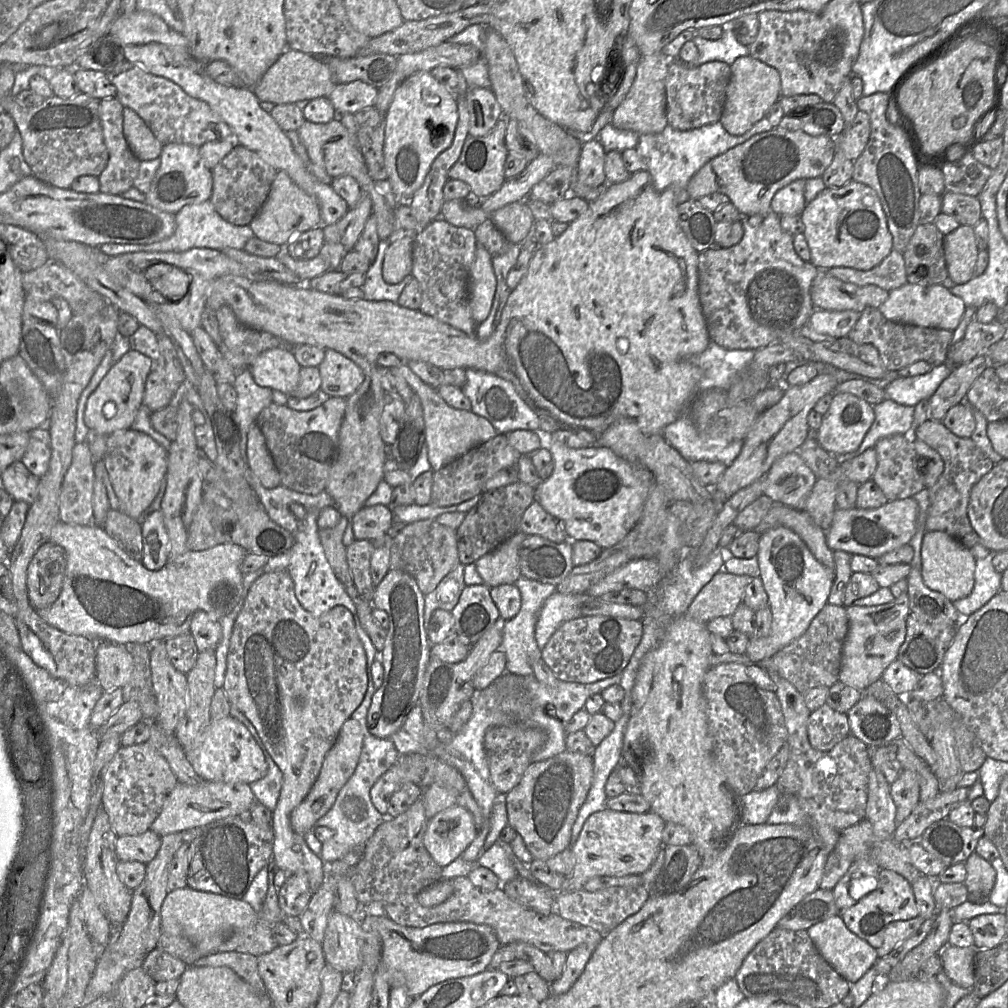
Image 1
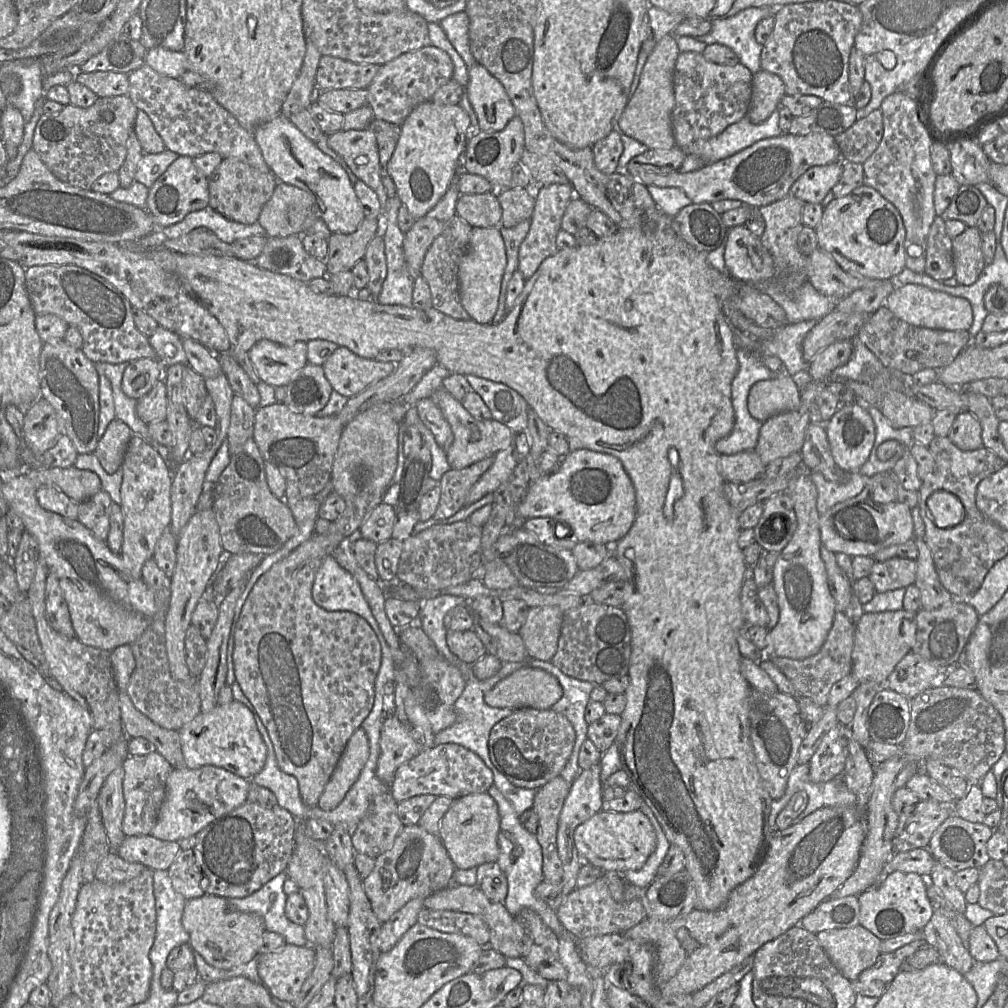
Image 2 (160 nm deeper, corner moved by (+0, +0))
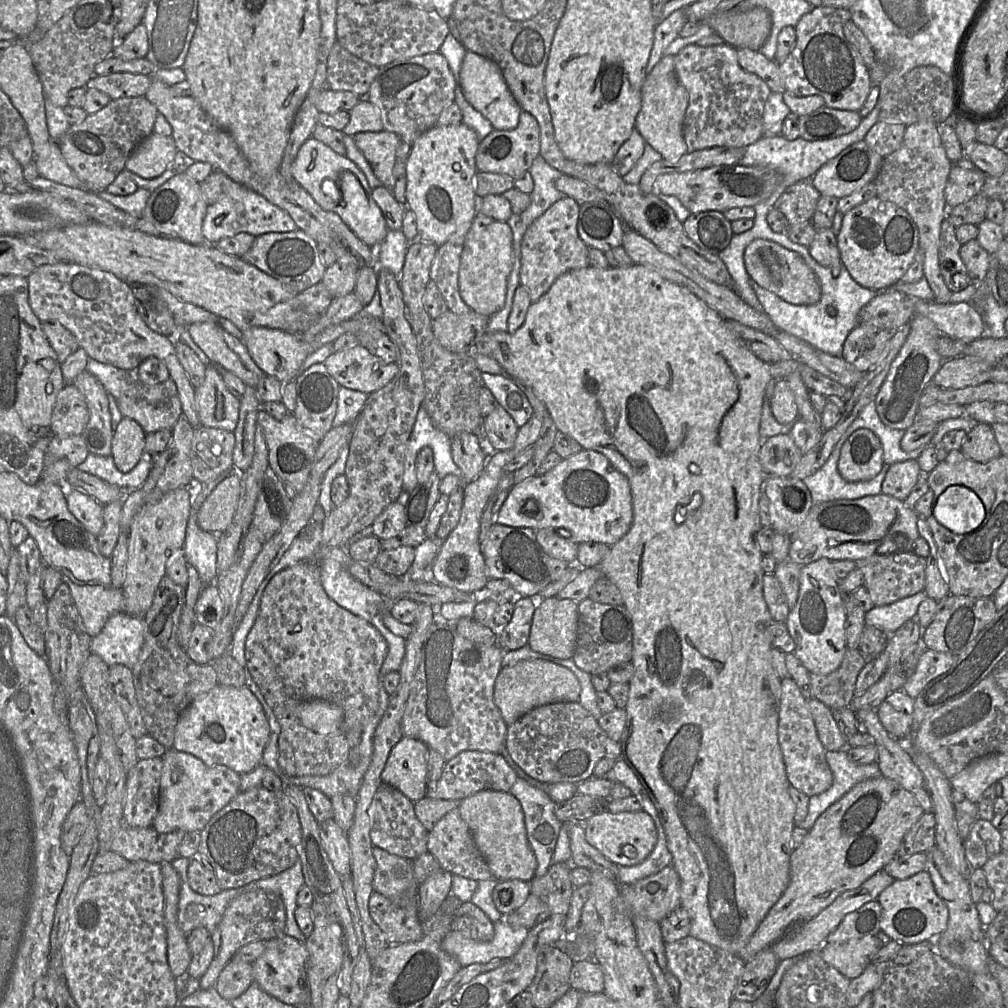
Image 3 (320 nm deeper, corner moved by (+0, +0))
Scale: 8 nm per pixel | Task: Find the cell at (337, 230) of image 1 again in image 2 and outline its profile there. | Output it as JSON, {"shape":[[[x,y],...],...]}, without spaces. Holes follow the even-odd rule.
{"shape":[[[365,217],[357,230],[350,234],[332,233],[328,238],[328,255],[326,258],[327,274],[351,271],[353,266],[364,258],[369,242],[375,237],[378,219]]]}

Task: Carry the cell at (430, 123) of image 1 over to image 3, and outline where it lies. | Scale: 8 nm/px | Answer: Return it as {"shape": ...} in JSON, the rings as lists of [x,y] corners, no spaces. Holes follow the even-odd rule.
{"shape":[[[465,123],[435,125],[411,145],[406,161],[406,203],[416,215],[418,236],[440,246],[462,226],[471,226],[476,216],[474,177],[479,140]]]}

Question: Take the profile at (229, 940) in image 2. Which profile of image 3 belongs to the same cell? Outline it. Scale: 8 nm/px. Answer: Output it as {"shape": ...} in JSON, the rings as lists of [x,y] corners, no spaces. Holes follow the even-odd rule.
{"shape":[[[233,957],[221,972],[215,988],[225,1000],[231,1002],[245,993],[253,982],[253,964]]]}

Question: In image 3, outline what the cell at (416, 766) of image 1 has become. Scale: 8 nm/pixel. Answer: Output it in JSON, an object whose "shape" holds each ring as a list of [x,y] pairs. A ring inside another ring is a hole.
{"shape":[[[463,751],[445,762],[442,776],[439,780],[435,782],[428,781],[425,797],[461,802],[482,790],[509,792],[517,779],[517,773],[501,754]]]}

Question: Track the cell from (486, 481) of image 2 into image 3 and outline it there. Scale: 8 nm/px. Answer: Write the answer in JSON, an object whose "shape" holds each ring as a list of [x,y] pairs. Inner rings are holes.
{"shape":[[[533,415],[527,424],[519,429],[515,444],[511,449],[491,453],[481,474],[470,482],[464,482],[466,485],[464,486],[464,498],[460,519],[447,539],[441,544],[440,551],[430,570],[430,578],[432,580],[441,585],[467,593],[474,593],[482,590],[486,586],[488,576],[486,574],[479,540],[482,513],[501,477],[505,474],[505,466],[519,453],[537,441],[542,425],[543,420]]]}

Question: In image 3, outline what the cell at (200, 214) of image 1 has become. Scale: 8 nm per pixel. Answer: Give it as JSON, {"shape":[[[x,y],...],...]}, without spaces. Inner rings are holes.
{"shape":[[[224,176],[220,198],[207,207],[202,226],[206,243],[209,244],[217,244],[223,238],[233,237],[241,232],[258,237],[269,232],[291,232],[297,229],[296,223],[285,210],[228,176]]]}

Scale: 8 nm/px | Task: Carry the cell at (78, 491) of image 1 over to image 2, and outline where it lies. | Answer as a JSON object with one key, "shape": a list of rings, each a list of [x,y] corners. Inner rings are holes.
{"shape":[[[101,489],[89,499],[78,502],[76,520],[88,528],[96,538],[107,542],[112,503],[109,494]]]}

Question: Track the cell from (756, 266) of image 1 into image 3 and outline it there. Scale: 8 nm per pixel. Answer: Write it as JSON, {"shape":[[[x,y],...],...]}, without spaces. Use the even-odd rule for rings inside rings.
{"shape":[[[810,179],[789,186],[776,201],[774,208],[787,218],[790,226],[811,222],[821,194]]]}

